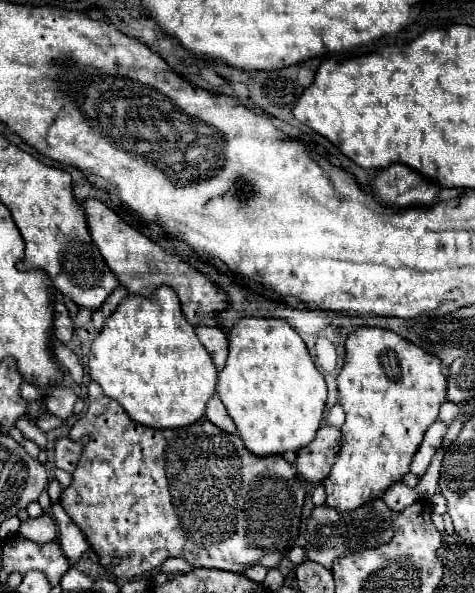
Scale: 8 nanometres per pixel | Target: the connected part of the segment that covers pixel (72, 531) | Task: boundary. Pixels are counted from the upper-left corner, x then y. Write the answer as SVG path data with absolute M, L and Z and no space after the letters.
M55 502L51 506L49 514L55 518L55 522L59 526L59 542L61 542L63 554L69 558L69 562L79 560L87 552L87 548L89 548L83 532L71 522L71 518L65 514L65 510L61 508L59 502Z

